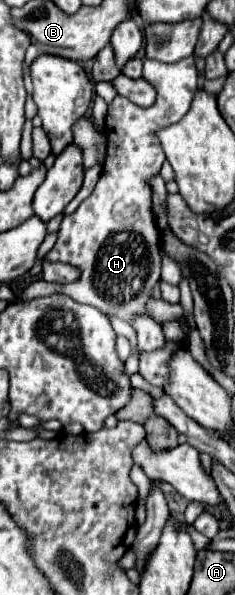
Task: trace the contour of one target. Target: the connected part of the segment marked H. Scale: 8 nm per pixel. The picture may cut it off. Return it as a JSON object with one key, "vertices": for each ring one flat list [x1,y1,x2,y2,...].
{"vertices":[[191,56,175,64,145,60,143,78,155,88,155,102,149,108,141,108,127,98,113,98,105,118,107,156,101,178,97,180,91,196,85,198,71,216,63,218,57,242,45,256,49,262,67,262,77,266,81,270,81,280,73,284,33,281,21,294,21,300,63,292,81,304,99,308,105,316,119,316,125,322,131,322,139,336,139,350,151,352,163,348,167,340,161,326,149,316,133,318,133,312,143,312,145,302,151,298,151,292,161,278,159,230,151,212,151,186,147,180,157,176,165,162,163,148,159,146,155,132,187,114,193,94,197,92,197,76]]}

